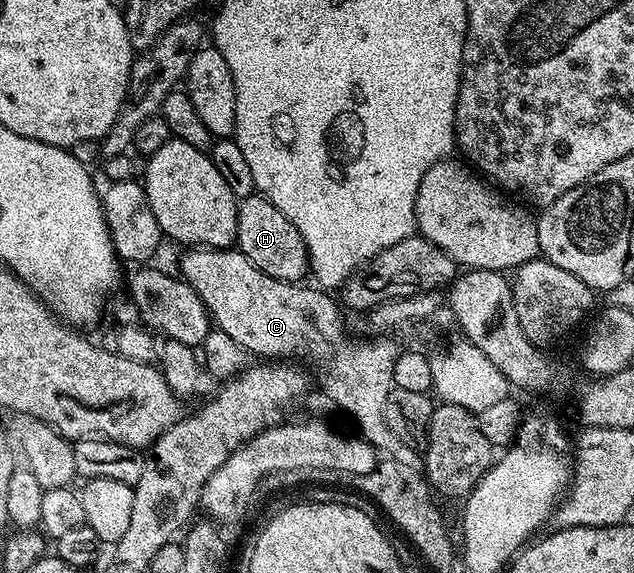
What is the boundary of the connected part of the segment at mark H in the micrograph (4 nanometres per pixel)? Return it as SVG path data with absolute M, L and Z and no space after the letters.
M253 194L237 203L235 247L246 254L262 274L270 274L270 278L300 282L304 275L309 275L310 257L302 234L298 234L298 226L294 226L294 222L265 196Z

